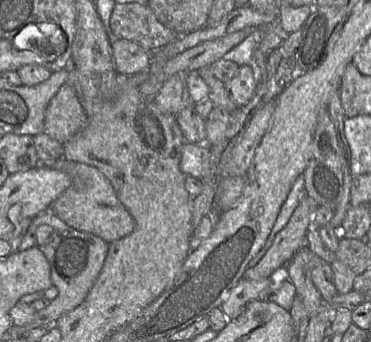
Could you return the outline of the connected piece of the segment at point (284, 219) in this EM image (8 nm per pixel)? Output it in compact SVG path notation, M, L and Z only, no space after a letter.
M299 175L293 182L291 189L287 195L287 198L276 218L273 228L260 251L249 261L248 268L254 268L259 261L264 257L268 249L271 247L276 234L283 229L283 227L289 221L292 213L299 205L303 195L305 195L304 190L304 175Z

